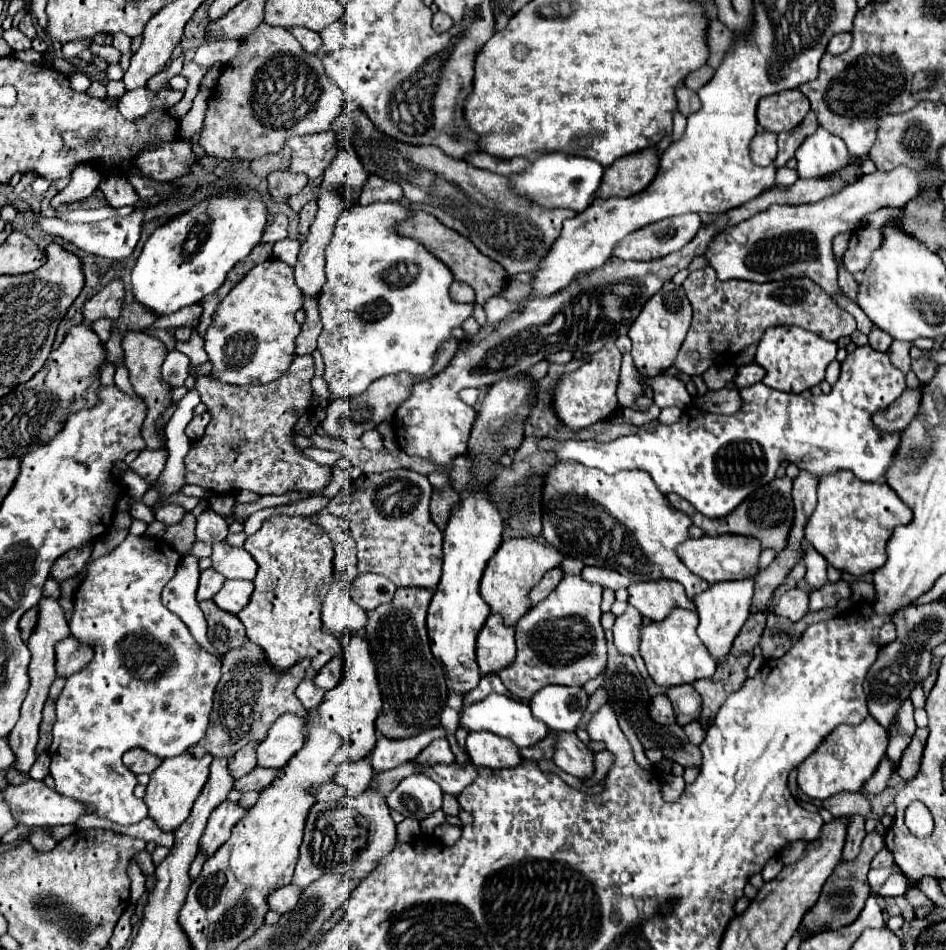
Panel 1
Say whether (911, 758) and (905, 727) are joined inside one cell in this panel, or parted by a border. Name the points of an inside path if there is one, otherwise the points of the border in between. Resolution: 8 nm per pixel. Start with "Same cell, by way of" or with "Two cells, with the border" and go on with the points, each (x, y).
Two cells, with the border (897, 765), (900, 763), (900, 760), (902, 759), (902, 754), (910, 745), (910, 742), (912, 741), (912, 738), (914, 737), (914, 734), (917, 730)

